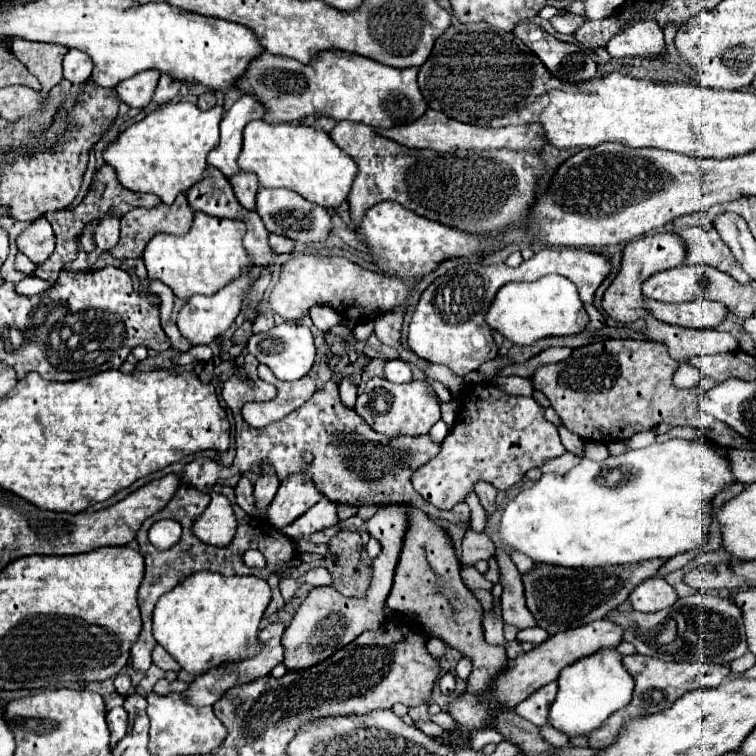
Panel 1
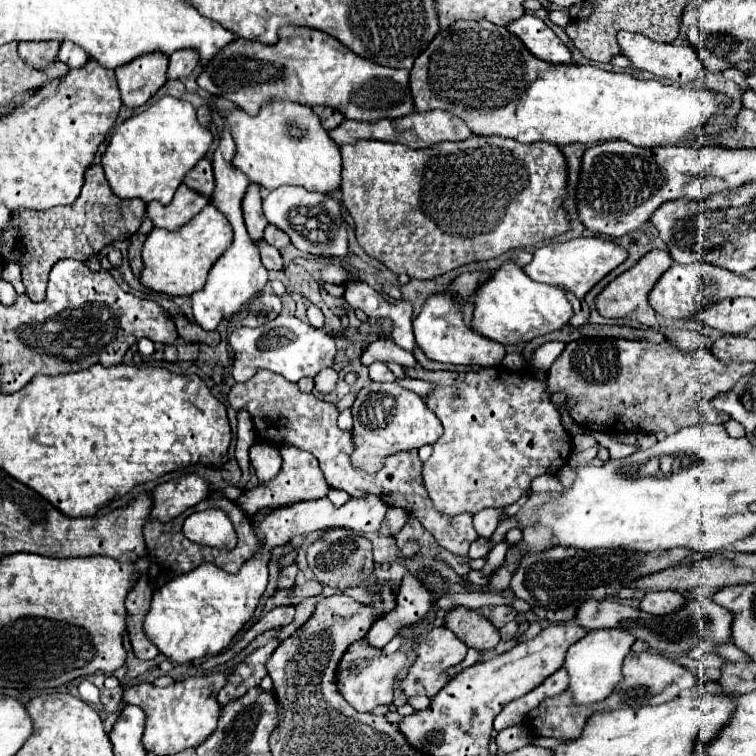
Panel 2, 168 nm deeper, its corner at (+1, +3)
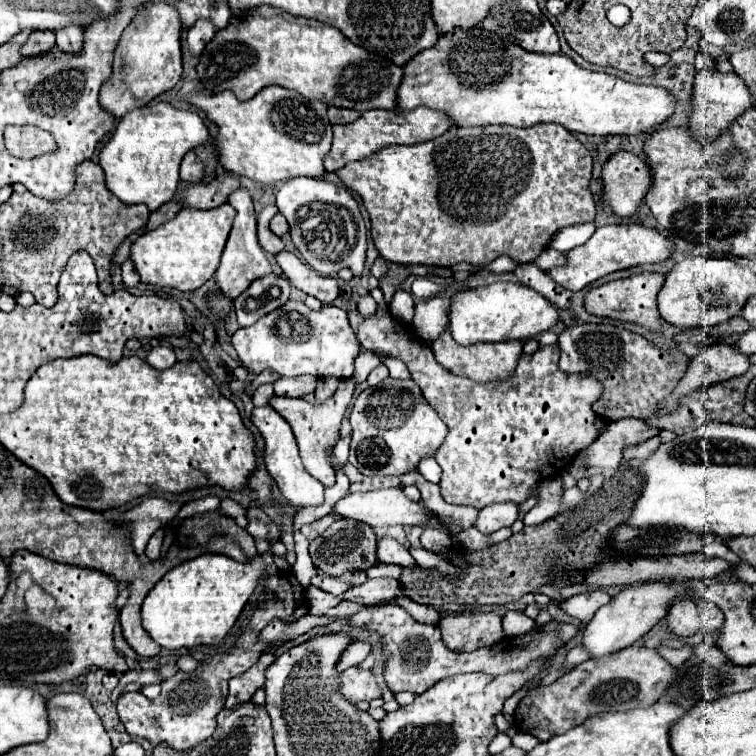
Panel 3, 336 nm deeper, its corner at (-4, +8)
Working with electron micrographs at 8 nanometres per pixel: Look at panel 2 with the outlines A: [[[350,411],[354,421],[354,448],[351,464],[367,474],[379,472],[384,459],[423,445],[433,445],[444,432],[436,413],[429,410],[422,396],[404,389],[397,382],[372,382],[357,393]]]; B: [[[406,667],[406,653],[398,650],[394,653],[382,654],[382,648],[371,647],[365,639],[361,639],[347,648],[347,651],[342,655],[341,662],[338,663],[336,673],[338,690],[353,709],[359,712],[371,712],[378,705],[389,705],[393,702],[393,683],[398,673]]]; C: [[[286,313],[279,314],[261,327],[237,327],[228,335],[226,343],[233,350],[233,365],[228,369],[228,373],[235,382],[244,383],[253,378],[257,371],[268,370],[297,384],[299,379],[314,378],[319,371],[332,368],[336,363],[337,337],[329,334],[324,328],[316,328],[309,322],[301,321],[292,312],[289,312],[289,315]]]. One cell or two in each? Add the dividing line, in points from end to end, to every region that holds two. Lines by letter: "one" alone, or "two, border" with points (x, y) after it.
A: one
B: one
C: one

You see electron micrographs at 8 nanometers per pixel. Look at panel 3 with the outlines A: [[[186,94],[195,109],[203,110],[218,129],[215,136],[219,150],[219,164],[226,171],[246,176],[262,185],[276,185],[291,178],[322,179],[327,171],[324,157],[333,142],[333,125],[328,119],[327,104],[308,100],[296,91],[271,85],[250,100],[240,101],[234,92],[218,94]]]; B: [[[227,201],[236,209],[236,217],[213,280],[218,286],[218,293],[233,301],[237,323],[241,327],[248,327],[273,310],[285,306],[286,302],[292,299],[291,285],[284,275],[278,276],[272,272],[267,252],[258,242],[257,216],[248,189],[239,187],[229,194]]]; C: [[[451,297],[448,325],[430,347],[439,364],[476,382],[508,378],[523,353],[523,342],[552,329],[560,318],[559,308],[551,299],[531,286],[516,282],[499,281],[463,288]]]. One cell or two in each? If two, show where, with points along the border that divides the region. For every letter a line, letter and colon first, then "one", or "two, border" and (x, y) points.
A: one
B: two, border (272, 273), (259, 277), (244, 292), (232, 300)
C: two, border (446, 327), (450, 334), (464, 345), (476, 341), (503, 341), (513, 338), (522, 342)

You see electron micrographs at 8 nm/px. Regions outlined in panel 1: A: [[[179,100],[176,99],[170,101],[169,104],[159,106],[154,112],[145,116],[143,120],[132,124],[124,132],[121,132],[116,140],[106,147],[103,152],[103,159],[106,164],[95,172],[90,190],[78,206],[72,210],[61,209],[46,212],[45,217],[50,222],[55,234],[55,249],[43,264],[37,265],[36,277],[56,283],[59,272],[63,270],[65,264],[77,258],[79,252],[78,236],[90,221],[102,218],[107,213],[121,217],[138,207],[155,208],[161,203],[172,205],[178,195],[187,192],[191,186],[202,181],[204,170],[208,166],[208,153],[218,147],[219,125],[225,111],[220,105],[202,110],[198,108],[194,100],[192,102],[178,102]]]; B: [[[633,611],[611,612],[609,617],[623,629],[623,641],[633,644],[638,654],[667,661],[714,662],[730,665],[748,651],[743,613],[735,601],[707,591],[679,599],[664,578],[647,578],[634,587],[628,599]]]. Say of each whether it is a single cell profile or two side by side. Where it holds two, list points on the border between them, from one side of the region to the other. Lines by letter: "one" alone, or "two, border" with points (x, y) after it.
A: two, border (106, 164), (115, 171), (117, 180), (123, 186), (134, 191), (154, 193), (162, 202)
B: two, border (678, 599), (658, 611), (633, 611)

